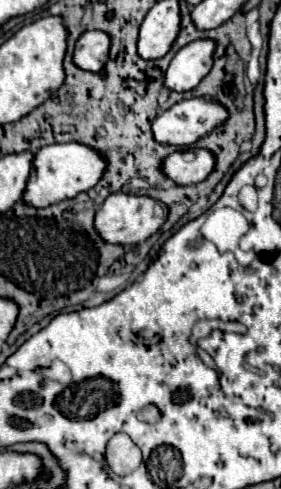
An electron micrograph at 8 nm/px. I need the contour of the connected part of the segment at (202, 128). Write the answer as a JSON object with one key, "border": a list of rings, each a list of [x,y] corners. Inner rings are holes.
{"border":[[[190,98],[160,112],[152,122],[152,134],[164,146],[192,146],[228,118],[222,104],[206,98]]]}

